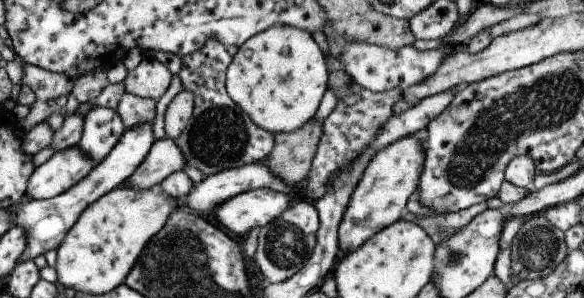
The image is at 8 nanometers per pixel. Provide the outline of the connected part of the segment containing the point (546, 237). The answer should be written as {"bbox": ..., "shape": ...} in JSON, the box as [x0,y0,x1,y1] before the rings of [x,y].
{"bbox":[510,214,568,280],"shape":[[[534,214],[527,218],[519,226],[510,247],[510,272],[513,279],[518,280],[539,280],[549,275],[557,267],[563,258],[568,254],[564,242],[564,235],[560,229],[553,228],[541,215]]]}

